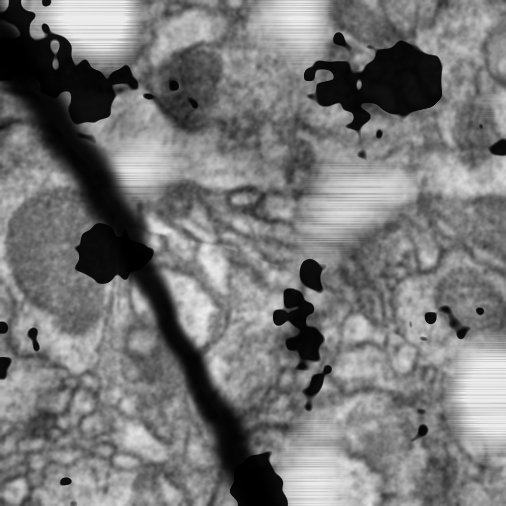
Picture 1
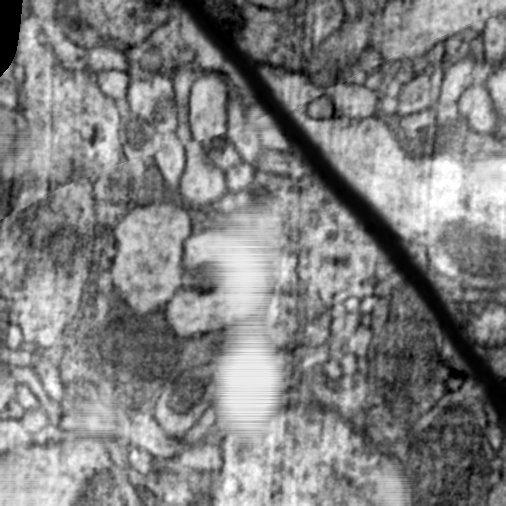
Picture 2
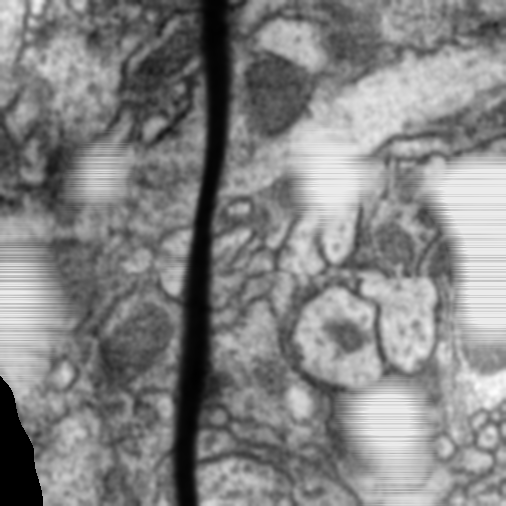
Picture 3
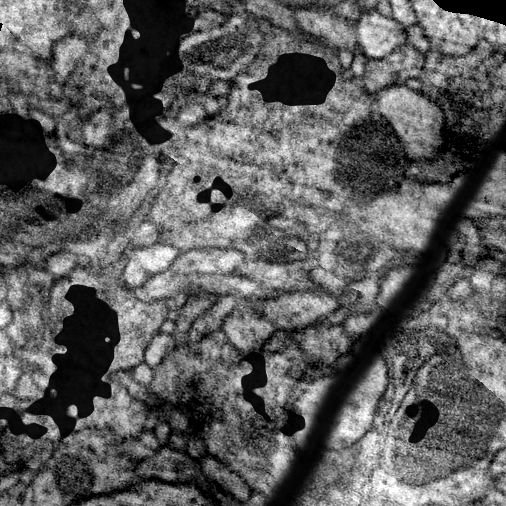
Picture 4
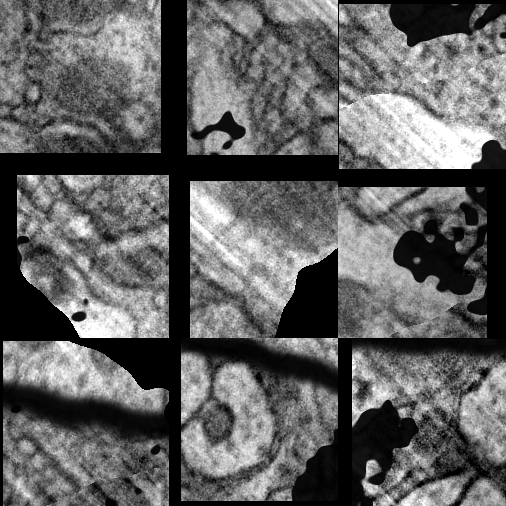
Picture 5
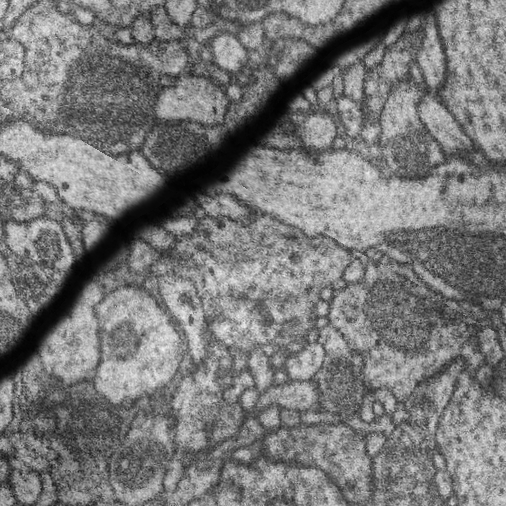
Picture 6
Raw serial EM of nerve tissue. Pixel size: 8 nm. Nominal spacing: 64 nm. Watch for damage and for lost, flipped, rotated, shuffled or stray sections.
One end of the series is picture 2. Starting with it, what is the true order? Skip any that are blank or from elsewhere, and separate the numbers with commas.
2, 5, 6, 1, 3, 4

